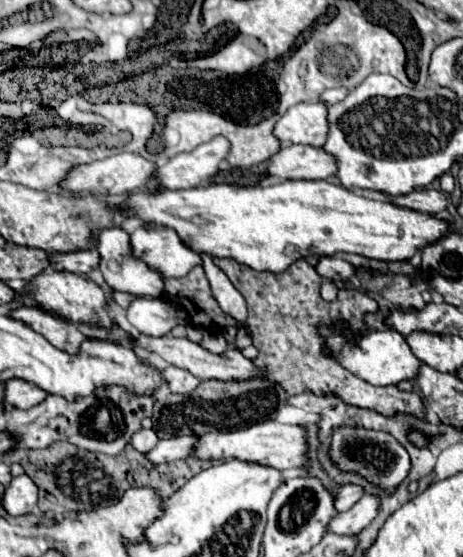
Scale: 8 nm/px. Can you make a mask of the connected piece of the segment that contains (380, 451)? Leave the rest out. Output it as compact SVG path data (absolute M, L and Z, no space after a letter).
M339 425L331 429L331 445L329 445L331 463L343 473L359 473L371 485L383 489L387 495L393 495L403 479L411 471L411 457L407 449L389 433L373 431L359 425Z

